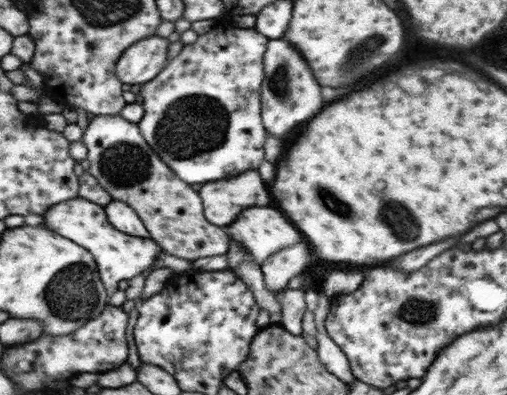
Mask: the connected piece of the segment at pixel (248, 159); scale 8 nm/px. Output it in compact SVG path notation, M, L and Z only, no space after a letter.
M229 23L212 27L206 33L197 35L197 39L190 44L183 44L182 49L175 58L172 58L164 71L156 79L142 84L140 94L143 98L145 116L139 121L141 132L146 141L153 146L154 151L165 161L182 181L190 184L201 185L209 181L224 180L234 177L246 169L256 169L264 157L262 143L264 143L264 129L260 123L260 99L258 99L258 89L263 78L262 56L267 49L269 39L265 34L261 34L254 28L237 28Z

